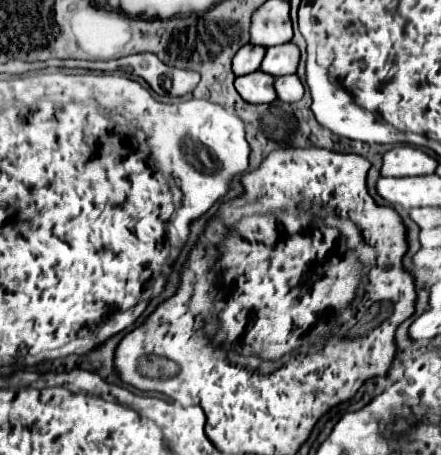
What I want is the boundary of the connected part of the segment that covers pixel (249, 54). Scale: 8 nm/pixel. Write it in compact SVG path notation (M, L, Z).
M244 45L232 61L234 73L236 75L248 75L252 71L258 71L260 63L264 59L264 53L266 53L266 49L260 45Z

